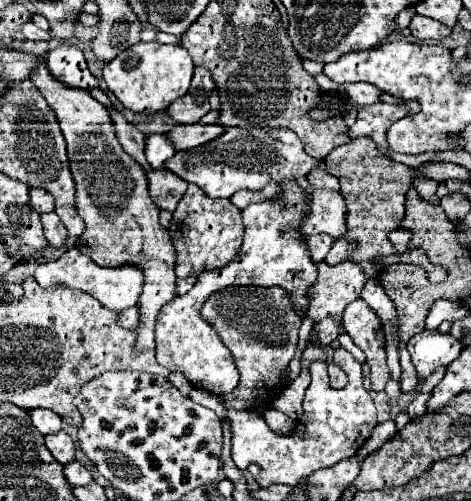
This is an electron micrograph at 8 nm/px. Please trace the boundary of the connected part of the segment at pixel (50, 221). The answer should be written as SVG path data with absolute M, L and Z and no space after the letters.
M45 213L45 215L41 215L41 223L43 223L45 239L49 241L49 245L51 247L61 247L65 243L65 239L67 239L67 229L59 221L57 213Z

